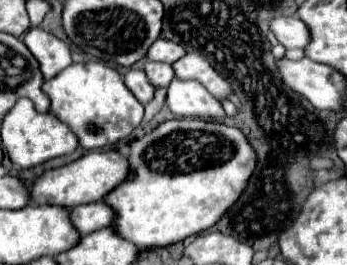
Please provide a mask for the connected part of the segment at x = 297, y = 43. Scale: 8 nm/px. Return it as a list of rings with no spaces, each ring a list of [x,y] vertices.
[[[277,17],[271,21],[269,29],[287,49],[303,49],[309,43],[307,25],[299,21],[299,17]]]

